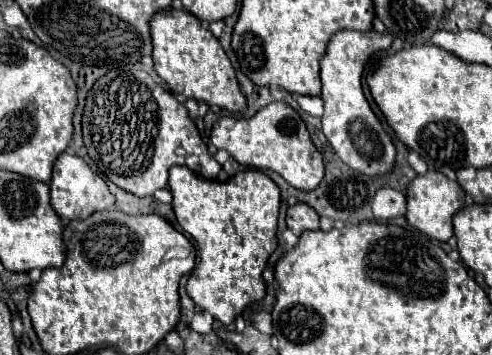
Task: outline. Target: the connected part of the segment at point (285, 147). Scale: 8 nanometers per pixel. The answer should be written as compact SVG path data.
M271 102L253 118L219 118L213 126L209 140L217 150L227 150L239 164L259 170L273 170L283 176L293 188L305 192L315 190L325 176L323 156L313 146L305 122L285 102Z

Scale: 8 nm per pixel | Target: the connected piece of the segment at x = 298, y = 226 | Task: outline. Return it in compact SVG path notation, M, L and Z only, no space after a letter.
M295 204L287 210L287 226L295 236L301 236L307 230L319 230L319 216L307 204Z

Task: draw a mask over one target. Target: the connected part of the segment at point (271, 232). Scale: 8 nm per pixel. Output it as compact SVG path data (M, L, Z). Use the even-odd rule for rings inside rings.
M173 166L169 190L179 226L193 236L199 248L199 262L187 280L187 294L199 308L229 326L251 304L265 298L263 270L279 246L279 188L259 170L239 172L221 184L219 180L205 180L185 166Z

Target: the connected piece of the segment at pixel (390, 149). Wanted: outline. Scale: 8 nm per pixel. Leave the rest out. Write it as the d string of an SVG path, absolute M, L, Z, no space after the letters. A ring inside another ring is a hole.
M343 30L337 32L329 46L327 54L321 60L321 98L325 102L325 114L323 114L323 134L333 146L335 154L355 172L363 172L367 176L387 176L395 168L395 144L391 136L383 130L379 118L373 114L361 86L361 76L365 70L367 60L391 46L389 34L377 34L371 32L355 32L355 30Z

